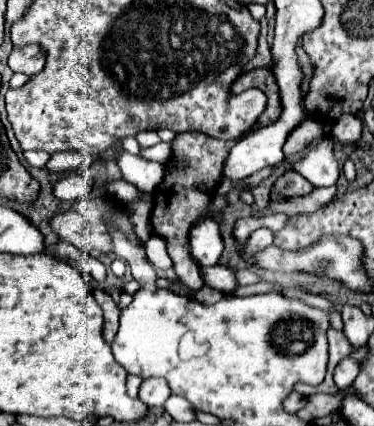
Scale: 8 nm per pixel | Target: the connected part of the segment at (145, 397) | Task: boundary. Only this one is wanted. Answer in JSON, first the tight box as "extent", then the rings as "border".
{"extent":[139,378,171,406],"border":[[[147,378],[139,388],[139,398],[147,406],[163,406],[171,390],[163,378]]]}

